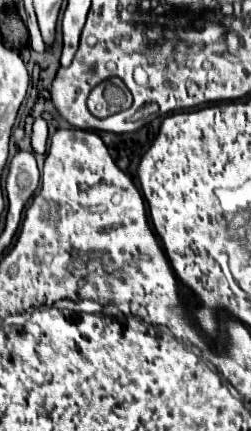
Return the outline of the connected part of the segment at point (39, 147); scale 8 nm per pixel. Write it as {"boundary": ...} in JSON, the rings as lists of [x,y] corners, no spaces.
{"boundary":[[[37,118],[35,124],[33,124],[31,144],[33,144],[35,152],[39,152],[39,154],[45,152],[45,144],[47,144],[47,122],[43,118]]]}

